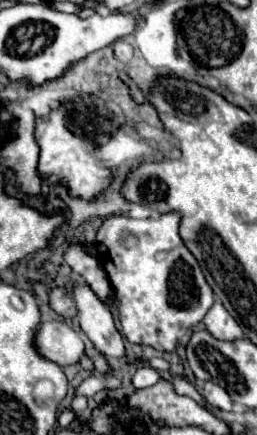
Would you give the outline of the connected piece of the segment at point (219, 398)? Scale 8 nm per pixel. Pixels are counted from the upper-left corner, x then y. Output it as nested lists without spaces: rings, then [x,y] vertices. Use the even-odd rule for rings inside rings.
[[[208,381],[208,383],[204,385],[202,395],[204,395],[204,399],[206,399],[212,407],[218,407],[218,409],[222,409],[222,411],[232,411],[232,399],[230,399],[230,395],[226,393],[226,389],[222,389],[220,385]]]

